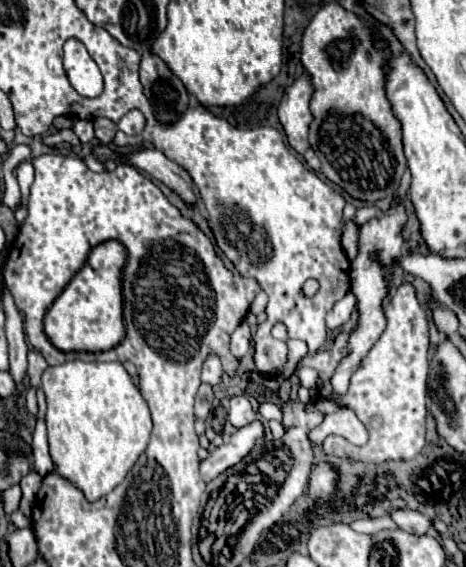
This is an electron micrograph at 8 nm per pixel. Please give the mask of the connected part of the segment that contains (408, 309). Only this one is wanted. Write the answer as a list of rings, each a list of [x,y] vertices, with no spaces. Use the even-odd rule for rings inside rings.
[[[402,284],[392,300],[384,306],[386,314],[386,330],[380,340],[372,346],[368,356],[362,360],[362,366],[354,372],[350,380],[350,388],[344,396],[332,396],[328,380],[336,370],[336,364],[346,354],[348,332],[338,334],[332,350],[304,356],[297,364],[295,371],[304,365],[312,366],[322,376],[322,386],[318,390],[320,396],[330,398],[334,402],[346,404],[354,410],[360,422],[366,426],[370,440],[366,446],[358,448],[348,444],[348,440],[340,436],[328,436],[322,442],[324,454],[334,456],[350,456],[362,462],[386,462],[386,460],[412,460],[424,448],[426,436],[426,400],[428,400],[428,322],[426,312],[416,300],[416,290],[410,284]]]

